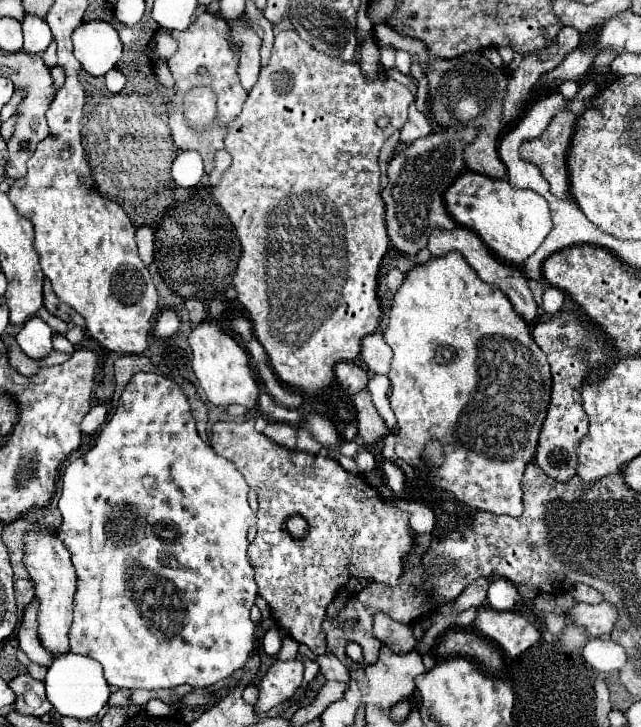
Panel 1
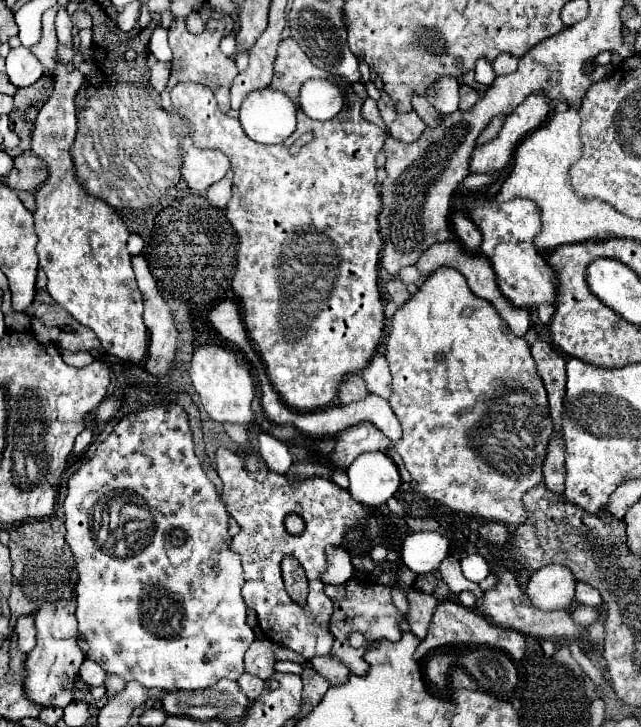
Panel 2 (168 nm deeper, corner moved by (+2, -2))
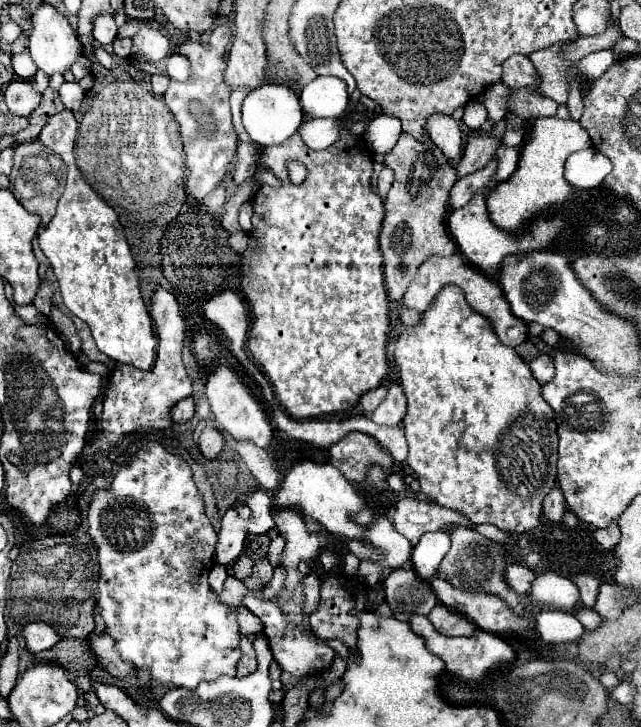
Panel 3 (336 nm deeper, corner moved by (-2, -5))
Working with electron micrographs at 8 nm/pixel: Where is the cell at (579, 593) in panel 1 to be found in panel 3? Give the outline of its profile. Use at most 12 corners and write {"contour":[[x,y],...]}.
{"contour":[[577,574],[581,602],[595,606],[599,580],[591,574]]}

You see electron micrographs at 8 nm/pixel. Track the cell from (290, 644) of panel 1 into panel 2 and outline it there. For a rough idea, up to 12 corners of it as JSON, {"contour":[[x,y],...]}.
{"contour":[[277,661],[275,671],[301,675],[303,667],[295,661]]}

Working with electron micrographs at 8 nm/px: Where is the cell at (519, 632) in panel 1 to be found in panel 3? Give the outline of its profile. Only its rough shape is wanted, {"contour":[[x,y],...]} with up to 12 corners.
{"contour":[[437,604],[431,624],[445,636],[473,636],[475,624]]}

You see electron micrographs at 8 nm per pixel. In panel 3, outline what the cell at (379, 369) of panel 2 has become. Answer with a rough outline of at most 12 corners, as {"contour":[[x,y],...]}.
{"contour":[[389,384],[371,418],[401,424],[407,402],[399,384]]}

